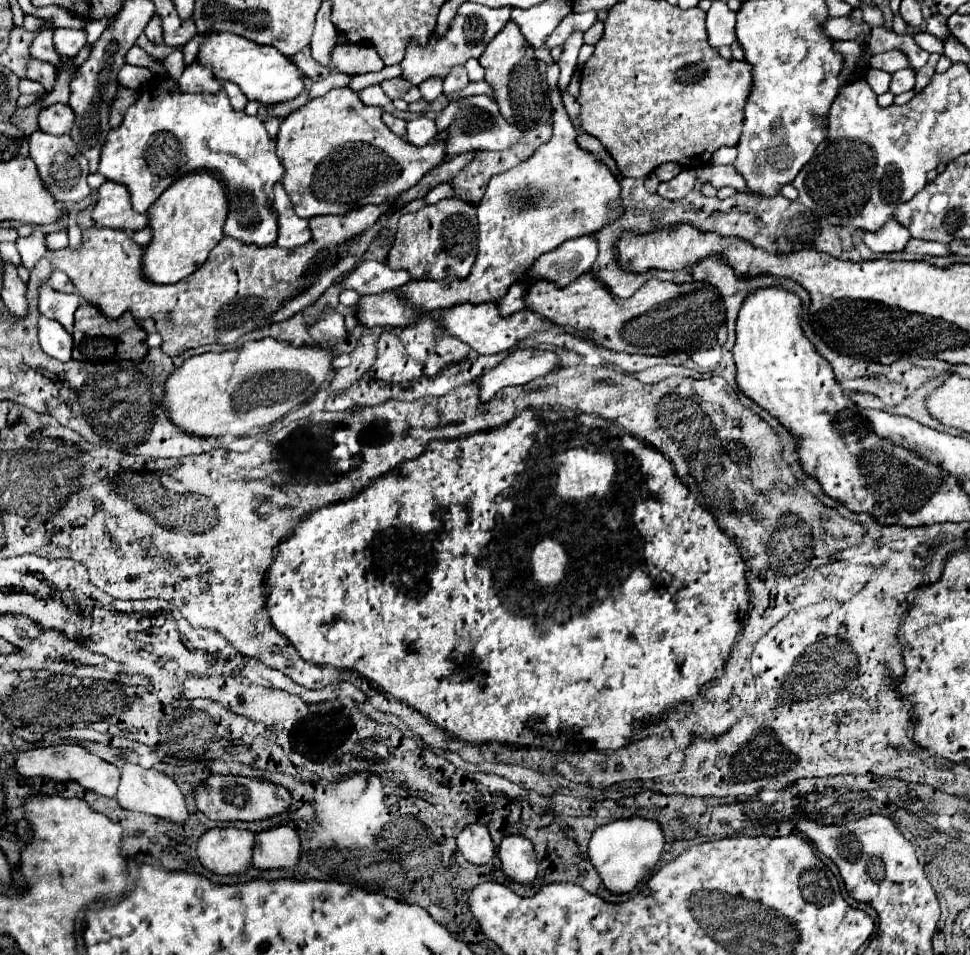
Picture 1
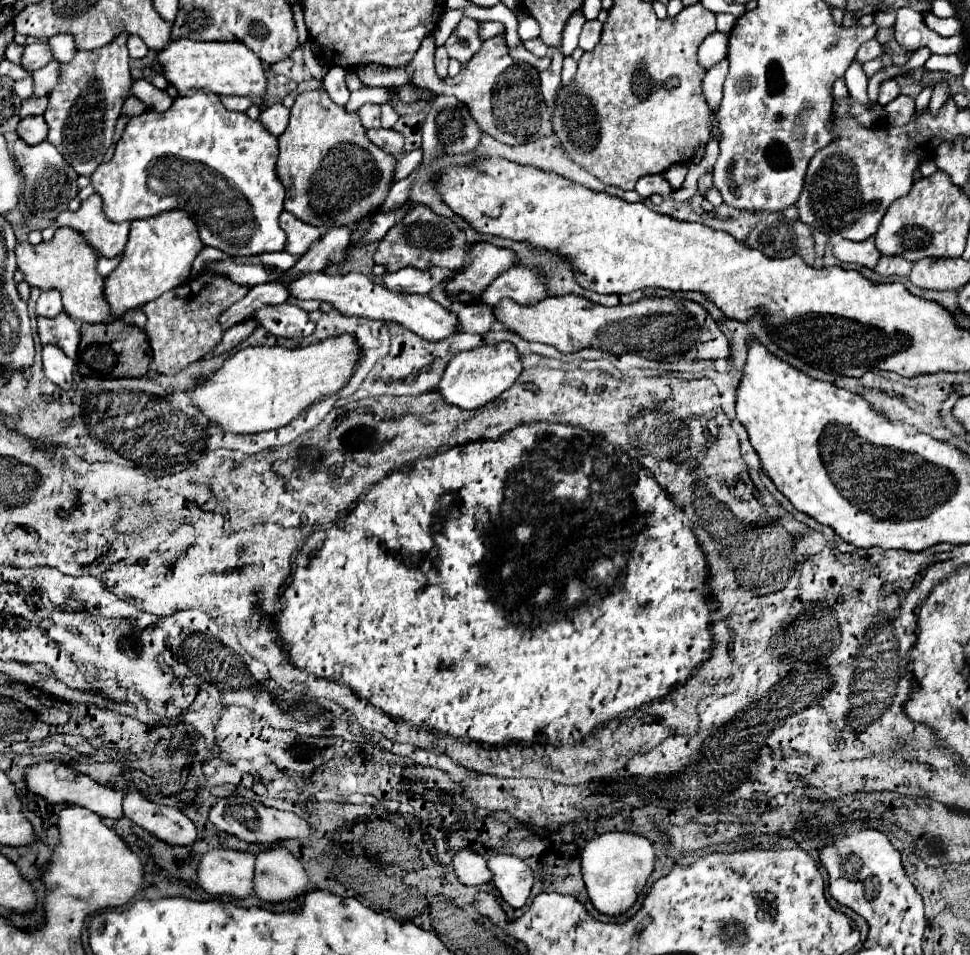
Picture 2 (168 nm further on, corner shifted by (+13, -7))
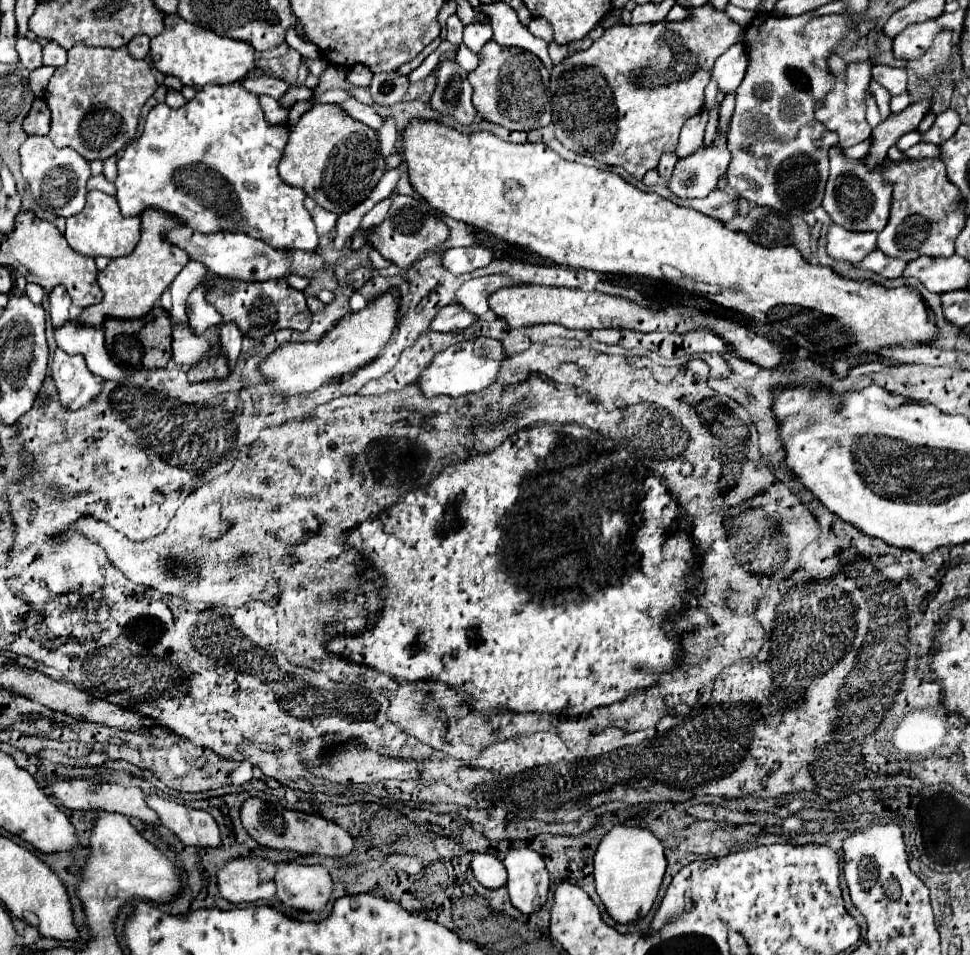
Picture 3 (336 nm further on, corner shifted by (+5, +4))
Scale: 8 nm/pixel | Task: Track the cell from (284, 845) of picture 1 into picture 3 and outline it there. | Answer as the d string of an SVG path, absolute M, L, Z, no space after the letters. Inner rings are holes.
M281 861L275 865L277 899L293 909L321 911L331 899L333 879L323 865L299 865Z

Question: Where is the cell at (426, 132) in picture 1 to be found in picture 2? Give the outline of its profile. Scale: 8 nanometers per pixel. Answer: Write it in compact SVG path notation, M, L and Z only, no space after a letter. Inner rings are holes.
M379 128L379 130L367 130L367 138L381 150L397 156L403 152L403 136L397 134L395 130L385 130L385 128Z

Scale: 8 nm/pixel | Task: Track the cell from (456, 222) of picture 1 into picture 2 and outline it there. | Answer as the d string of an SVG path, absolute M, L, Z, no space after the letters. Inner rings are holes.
M417 204L403 216L401 222L389 228L387 236L379 242L379 248L373 256L375 264L385 266L385 270L401 270L403 266L413 266L419 270L429 270L435 266L441 268L461 268L465 260L467 244L465 232L459 230L449 218L441 218L433 214L427 206Z

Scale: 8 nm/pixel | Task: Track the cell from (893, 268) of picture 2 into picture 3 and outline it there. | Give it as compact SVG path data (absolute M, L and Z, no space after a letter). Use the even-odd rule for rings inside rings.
M875 249L875 251L871 251L871 255L867 255L867 259L863 259L859 265L861 265L863 269L871 269L871 271L875 271L875 273L881 273L883 277L897 277L897 275L903 273L903 269L905 269L907 263L903 263L903 259L887 257L887 255L883 255L883 251Z

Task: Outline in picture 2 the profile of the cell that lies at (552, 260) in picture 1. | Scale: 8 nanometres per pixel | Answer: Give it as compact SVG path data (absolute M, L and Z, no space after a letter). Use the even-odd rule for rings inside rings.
M513 266L507 274L499 274L499 278L495 278L495 282L491 282L491 286L487 286L487 290L483 290L483 294L475 300L475 304L495 306L501 298L511 298L519 304L535 304L547 298L545 288L547 284L535 270Z

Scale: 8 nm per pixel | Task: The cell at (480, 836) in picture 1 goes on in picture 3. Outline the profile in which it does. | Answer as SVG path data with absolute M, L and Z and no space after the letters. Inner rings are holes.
M475 853L473 861L471 861L471 869L475 879L489 889L497 889L501 885L505 885L507 881L507 871L505 865L499 857L489 855L489 853Z

